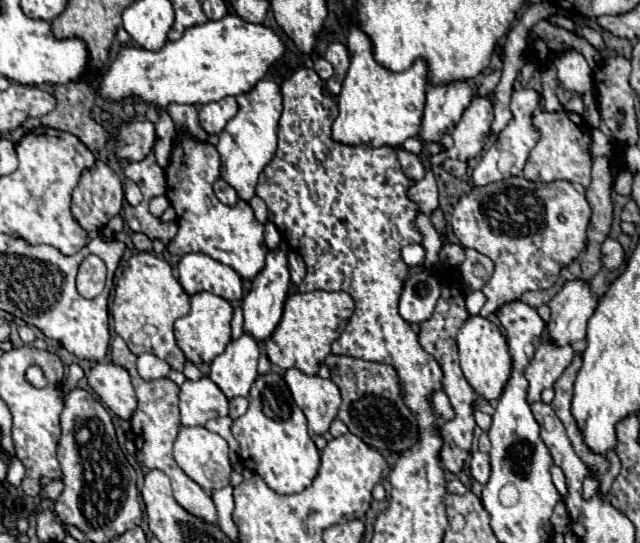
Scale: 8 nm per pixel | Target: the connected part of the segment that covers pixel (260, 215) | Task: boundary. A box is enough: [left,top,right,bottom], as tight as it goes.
[250,197,268,223]

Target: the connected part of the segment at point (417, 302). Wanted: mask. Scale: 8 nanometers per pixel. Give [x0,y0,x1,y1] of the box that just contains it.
[400,273,440,323]

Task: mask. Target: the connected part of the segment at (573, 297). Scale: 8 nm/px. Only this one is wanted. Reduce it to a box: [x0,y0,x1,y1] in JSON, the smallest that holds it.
[546,281,596,345]

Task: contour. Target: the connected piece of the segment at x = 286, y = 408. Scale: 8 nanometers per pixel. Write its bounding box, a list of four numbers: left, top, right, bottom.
[232,373,320,495]

